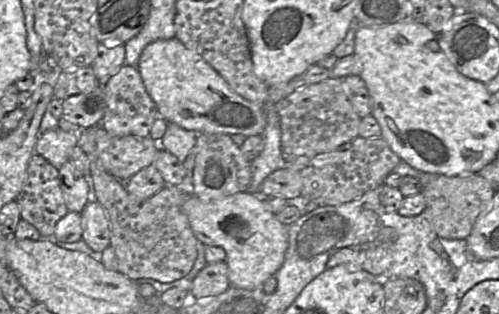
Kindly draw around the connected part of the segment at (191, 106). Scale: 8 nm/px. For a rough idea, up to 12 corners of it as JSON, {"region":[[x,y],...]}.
{"region":[[177,38],[137,69],[158,115],[208,134],[263,134],[250,102]]}

